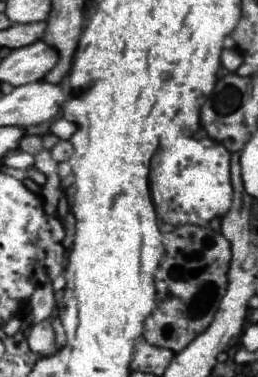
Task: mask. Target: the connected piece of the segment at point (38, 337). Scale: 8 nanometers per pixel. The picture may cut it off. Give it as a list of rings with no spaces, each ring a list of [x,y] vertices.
[[[43,320],[39,324],[35,324],[27,336],[29,348],[31,352],[39,354],[39,356],[47,356],[55,350],[55,332],[51,326],[51,320]]]

